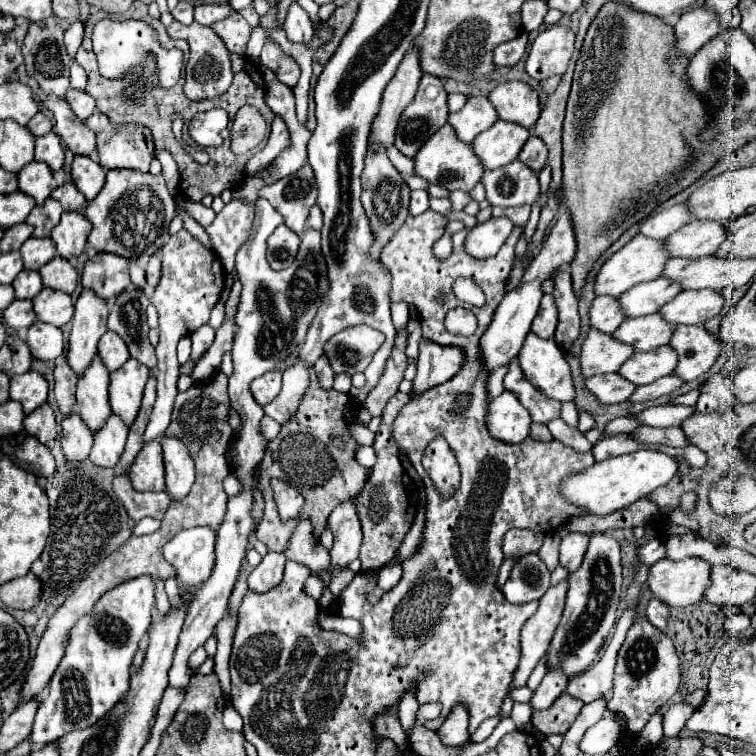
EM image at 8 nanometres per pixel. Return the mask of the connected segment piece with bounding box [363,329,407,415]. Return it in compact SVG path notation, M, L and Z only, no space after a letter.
M403 329L397 337L395 337L395 347L393 353L385 365L385 373L379 379L379 383L373 387L373 391L369 391L367 399L363 405L371 415L381 415L387 401L397 393L399 383L403 381L403 371L407 367L407 357L405 357L405 347L407 347L407 331Z

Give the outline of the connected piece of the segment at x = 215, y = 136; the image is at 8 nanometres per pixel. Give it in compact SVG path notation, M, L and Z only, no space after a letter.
M211 109L207 113L195 115L195 119L189 123L189 133L201 147L217 147L223 143L221 131L225 127L227 113L223 109Z

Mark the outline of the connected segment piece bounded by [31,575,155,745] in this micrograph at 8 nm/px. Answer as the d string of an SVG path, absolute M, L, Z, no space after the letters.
M145 575L117 585L97 601L91 615L79 619L71 631L65 657L53 673L49 689L43 695L45 699L37 709L31 731L33 743L47 745L73 729L87 729L109 713L113 705L125 701L125 693L129 693L131 663L145 635L145 627L153 623L153 609L155 581Z

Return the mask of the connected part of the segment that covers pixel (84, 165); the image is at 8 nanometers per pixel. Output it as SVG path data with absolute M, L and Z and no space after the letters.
M75 157L73 161L73 183L87 201L93 201L105 183L105 169L91 157Z

